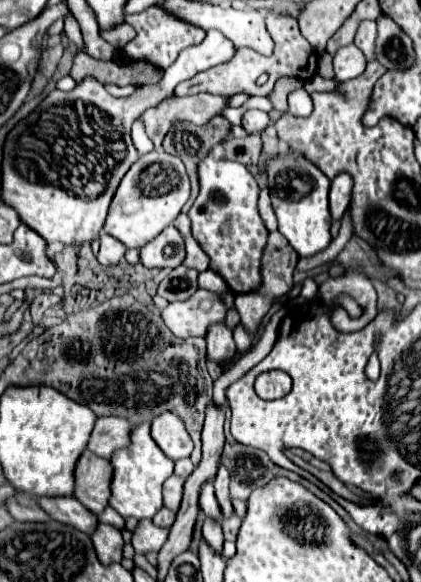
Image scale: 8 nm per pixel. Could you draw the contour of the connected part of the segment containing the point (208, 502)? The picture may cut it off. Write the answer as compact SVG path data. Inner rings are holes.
M203 485L201 497L199 497L199 509L209 517L215 517L215 519L221 517L219 507L217 507L217 499L213 495L213 485Z

